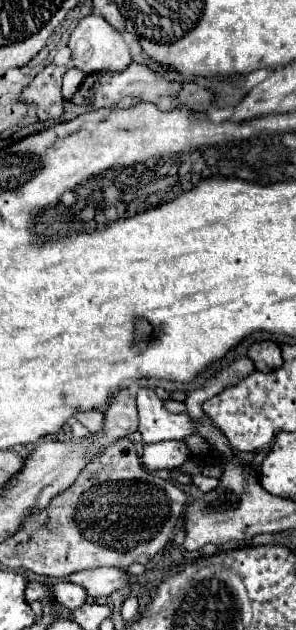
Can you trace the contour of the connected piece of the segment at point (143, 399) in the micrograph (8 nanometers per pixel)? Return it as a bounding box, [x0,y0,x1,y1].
[137,388,187,444]

